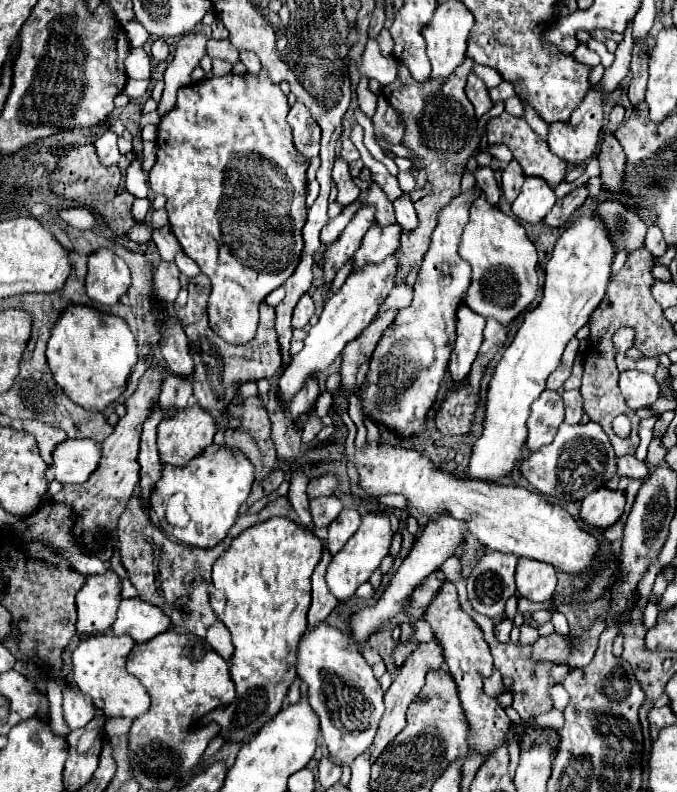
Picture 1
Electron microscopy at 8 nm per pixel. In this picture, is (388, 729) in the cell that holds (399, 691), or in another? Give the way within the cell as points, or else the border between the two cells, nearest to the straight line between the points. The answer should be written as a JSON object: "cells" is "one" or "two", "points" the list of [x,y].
{"cells":"one","points":[[395,716]]}

